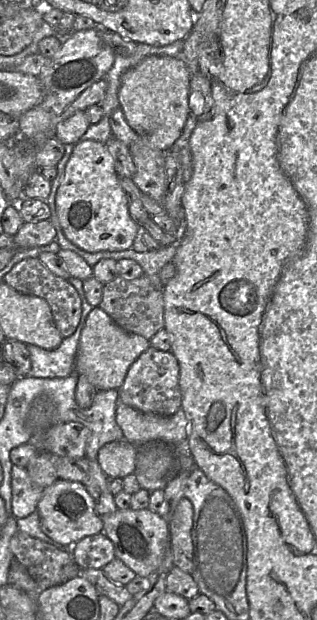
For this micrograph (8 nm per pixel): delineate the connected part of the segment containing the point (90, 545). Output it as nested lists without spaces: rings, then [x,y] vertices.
[[[103,532],[82,538],[70,550],[81,569],[103,569],[116,557],[112,541]]]

